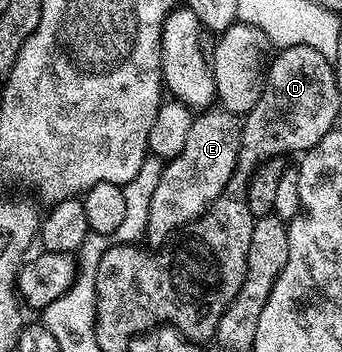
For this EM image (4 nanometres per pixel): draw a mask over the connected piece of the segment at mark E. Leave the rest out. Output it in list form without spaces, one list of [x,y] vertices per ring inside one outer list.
[[[206,110],[195,115],[184,150],[180,150],[180,154],[169,161],[159,174],[148,209],[145,235],[151,245],[165,245],[175,233],[201,216],[212,200],[226,192],[234,168],[238,165],[240,124],[234,114],[214,111]]]

